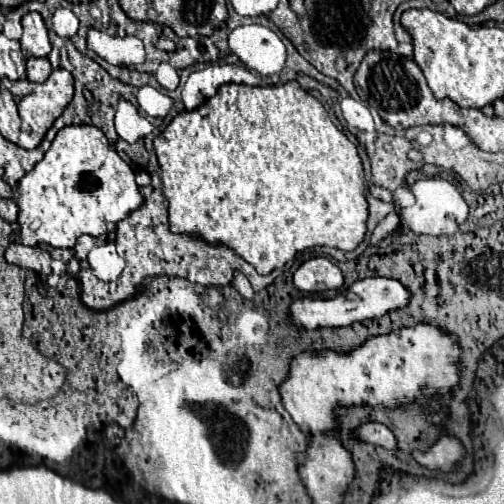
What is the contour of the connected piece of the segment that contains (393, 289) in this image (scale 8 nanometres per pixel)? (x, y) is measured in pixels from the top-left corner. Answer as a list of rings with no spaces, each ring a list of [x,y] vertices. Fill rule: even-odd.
[[[366,277],[360,279],[356,283],[352,283],[348,289],[338,291],[332,299],[320,299],[320,297],[300,297],[294,299],[288,307],[288,319],[292,325],[300,327],[300,329],[320,329],[320,327],[346,327],[352,325],[356,321],[364,321],[364,319],[376,319],[382,317],[390,311],[402,309],[410,303],[412,293],[406,285],[402,285],[398,279],[390,279],[390,277]]]

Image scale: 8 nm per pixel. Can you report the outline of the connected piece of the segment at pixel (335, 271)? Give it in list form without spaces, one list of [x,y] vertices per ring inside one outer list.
[[[312,257],[304,261],[294,273],[294,285],[304,293],[340,289],[342,283],[342,271],[326,257]]]

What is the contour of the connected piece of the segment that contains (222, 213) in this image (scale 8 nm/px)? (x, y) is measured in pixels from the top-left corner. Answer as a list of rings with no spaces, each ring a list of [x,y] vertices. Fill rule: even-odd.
[[[288,81],[282,85],[268,85],[268,87],[250,87],[250,85],[236,85],[226,83],[218,89],[214,97],[210,97],[206,103],[202,103],[194,111],[182,111],[178,113],[172,123],[154,139],[154,151],[158,155],[160,163],[160,179],[162,179],[163,195],[168,201],[168,219],[170,219],[170,231],[180,235],[198,235],[210,245],[224,245],[238,253],[244,261],[254,265],[254,269],[260,275],[268,275],[276,267],[284,267],[290,259],[294,259],[296,253],[316,247],[316,245],[328,245],[342,251],[354,251],[366,235],[366,219],[368,219],[368,203],[364,197],[364,169],[362,161],[358,157],[356,145],[348,141],[348,137],[336,129],[336,125],[330,121],[324,105],[304,91],[298,81]]]

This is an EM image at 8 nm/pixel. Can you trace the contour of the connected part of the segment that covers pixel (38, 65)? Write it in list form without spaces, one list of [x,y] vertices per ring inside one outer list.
[[[30,57],[26,61],[26,71],[28,71],[28,79],[30,81],[36,81],[36,83],[44,83],[52,71],[50,67],[50,61],[46,57],[42,59],[36,59],[36,57]]]

